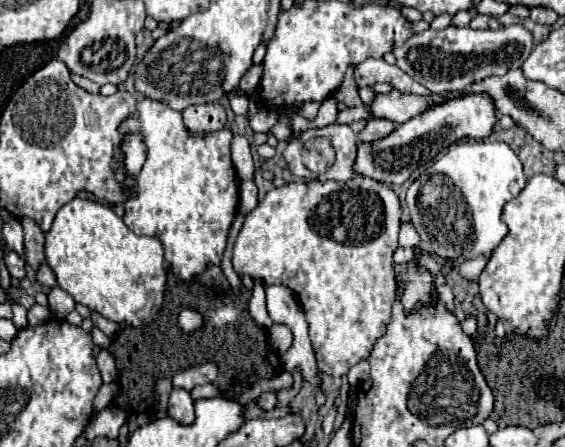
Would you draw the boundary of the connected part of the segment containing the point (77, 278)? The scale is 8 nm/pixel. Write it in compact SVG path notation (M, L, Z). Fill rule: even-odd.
M75 197L57 211L51 229L45 233L45 261L53 269L57 285L63 291L71 293L77 303L87 305L91 311L97 311L111 321L127 321L133 327L143 327L155 319L163 303L165 269L161 241L155 237L135 235L131 229L127 229L121 217L97 201Z

